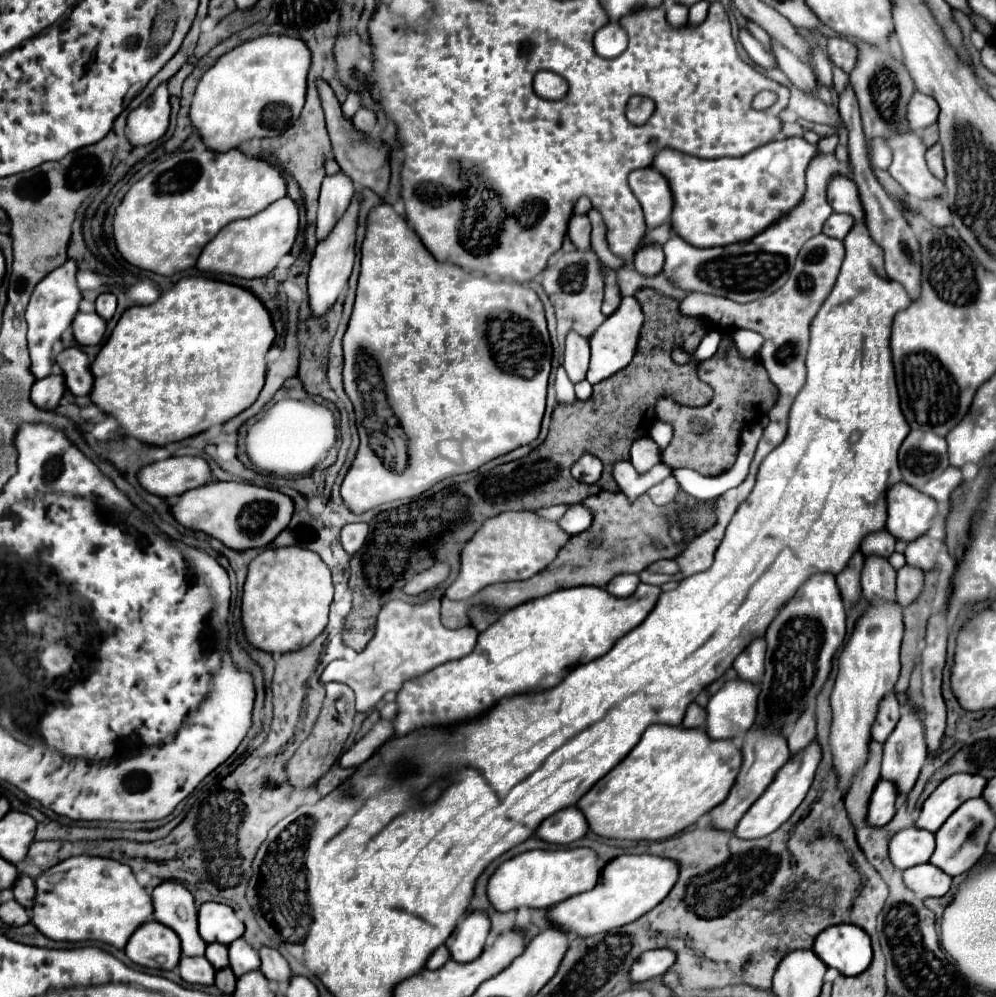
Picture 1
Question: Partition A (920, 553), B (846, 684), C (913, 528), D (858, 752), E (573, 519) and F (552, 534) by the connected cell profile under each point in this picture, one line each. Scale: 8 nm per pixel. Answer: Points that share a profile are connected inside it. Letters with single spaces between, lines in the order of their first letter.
A
B D
C
E
F

